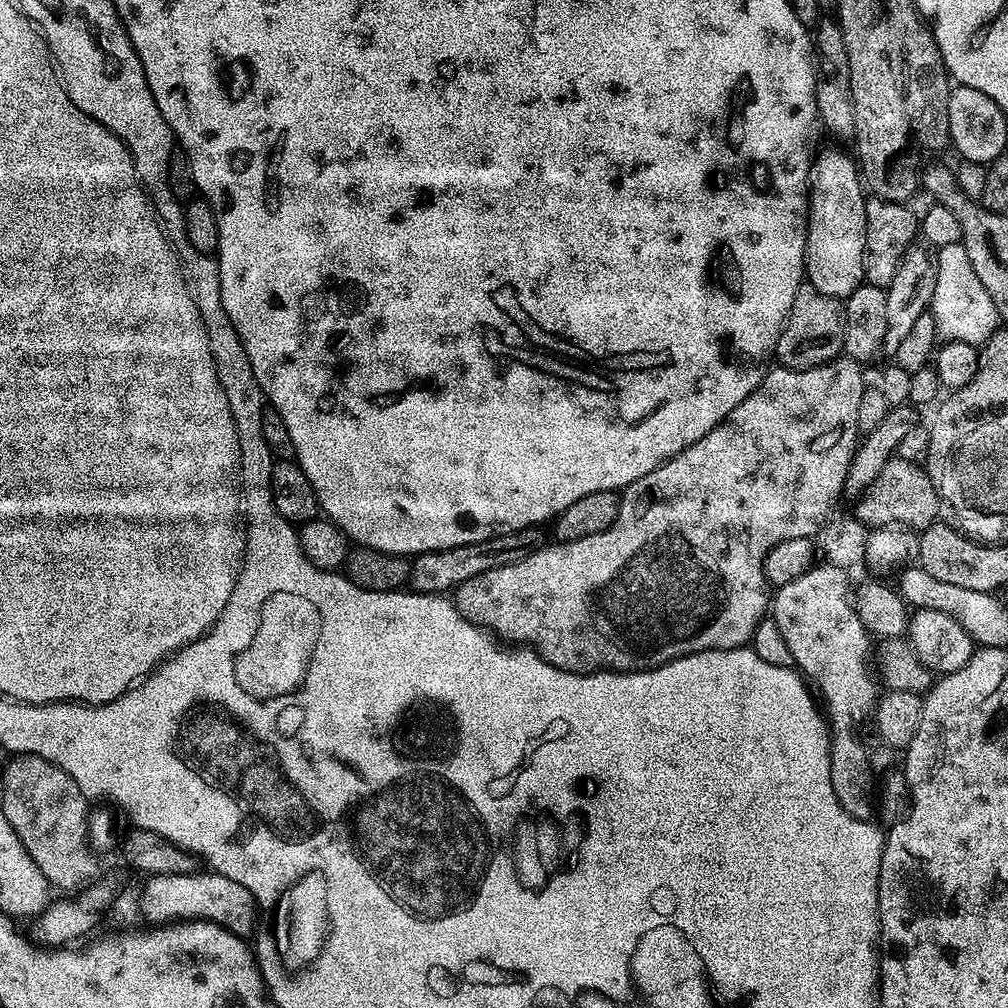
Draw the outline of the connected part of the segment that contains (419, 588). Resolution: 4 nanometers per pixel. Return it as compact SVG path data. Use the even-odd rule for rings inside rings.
M543 527L523 528L510 534L502 534L490 538L486 542L474 542L466 546L454 546L437 552L419 553L411 561L408 569L408 584L411 591L421 592L427 596L448 594L460 587L462 582L474 578L491 568L506 566L510 562L518 562L530 554L534 554L539 548L549 543L550 536L544 533Z

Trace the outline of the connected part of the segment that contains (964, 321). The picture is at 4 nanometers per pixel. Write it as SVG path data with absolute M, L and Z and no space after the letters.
M963 243L951 244L939 249L934 256L936 262L936 281L930 315L936 323L936 335L941 341L953 344L983 346L998 330L1001 323L998 310L986 294L986 286L978 282L970 258L966 258Z

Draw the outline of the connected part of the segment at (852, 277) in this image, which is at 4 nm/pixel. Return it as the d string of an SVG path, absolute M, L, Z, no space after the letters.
M816 152L810 173L810 199L808 202L808 245L804 251L804 270L807 283L822 294L830 294L843 301L865 283L864 251L866 250L866 188L862 183L858 164L844 152Z

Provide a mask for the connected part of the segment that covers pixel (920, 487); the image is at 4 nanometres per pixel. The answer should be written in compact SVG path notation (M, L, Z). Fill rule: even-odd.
M892 458L855 501L855 519L869 529L882 528L885 524L911 526L923 530L937 523L936 511L941 511L942 501L932 485L932 479L921 465Z

